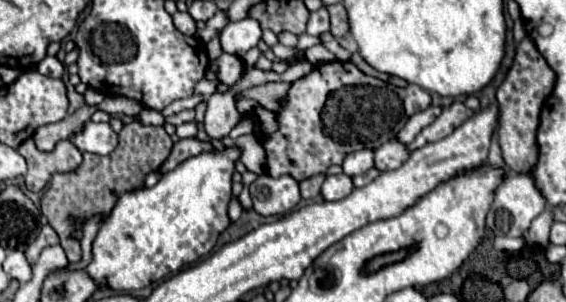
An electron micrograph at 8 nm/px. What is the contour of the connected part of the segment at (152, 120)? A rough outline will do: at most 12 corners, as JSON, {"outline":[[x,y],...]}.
{"outline":[[144,108],[134,116],[144,126],[162,126],[162,112]]}

